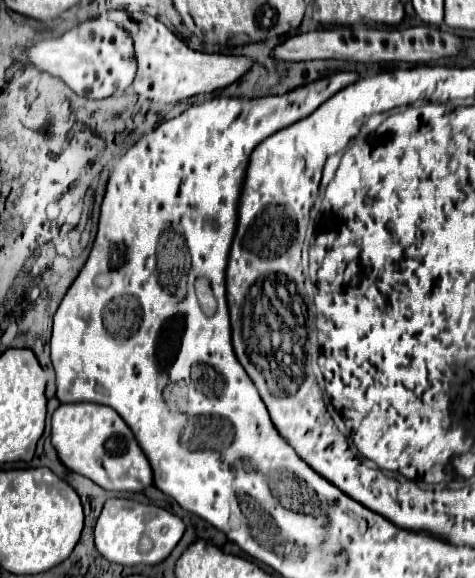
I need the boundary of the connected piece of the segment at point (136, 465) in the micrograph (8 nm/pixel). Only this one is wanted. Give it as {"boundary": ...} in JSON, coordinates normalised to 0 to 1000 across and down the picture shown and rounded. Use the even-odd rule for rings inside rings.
{"boundary":[[[126,699],[109,716],[109,772],[122,782],[126,799],[223,848],[299,851],[320,841],[320,810],[291,772],[278,744],[232,706],[215,699]],[[240,754],[240,761],[232,761]]]}

